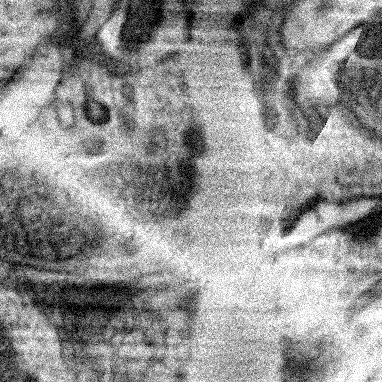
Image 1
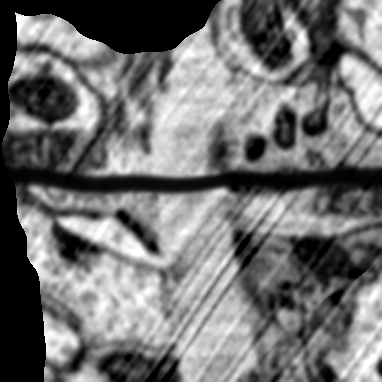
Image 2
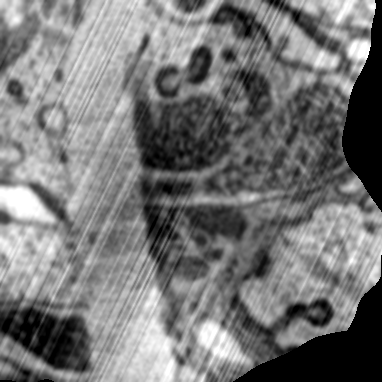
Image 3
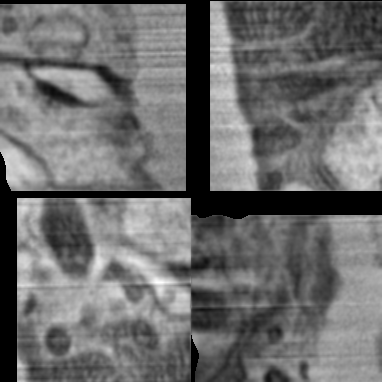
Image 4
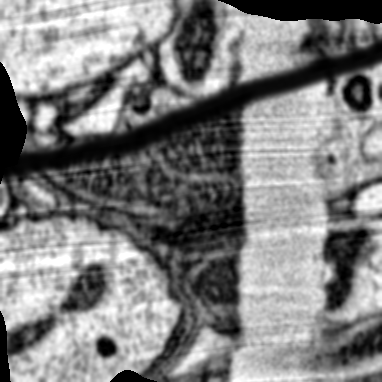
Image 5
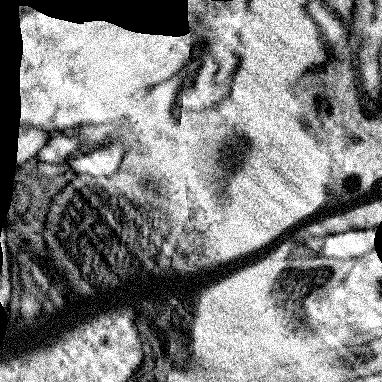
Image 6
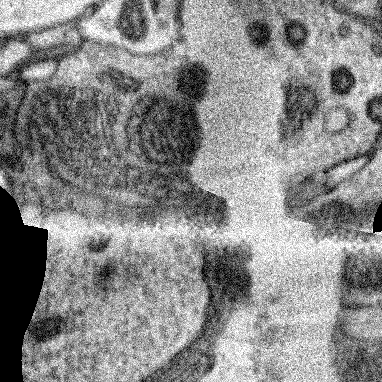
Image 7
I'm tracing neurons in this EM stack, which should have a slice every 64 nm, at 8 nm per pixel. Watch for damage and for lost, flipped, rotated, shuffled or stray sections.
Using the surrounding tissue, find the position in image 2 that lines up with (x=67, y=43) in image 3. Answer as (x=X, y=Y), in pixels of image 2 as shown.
(x=152, y=114)

